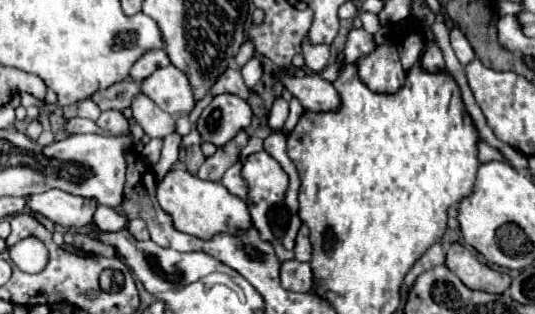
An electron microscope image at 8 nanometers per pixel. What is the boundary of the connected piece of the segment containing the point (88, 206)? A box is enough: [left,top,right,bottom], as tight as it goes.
[27,190,97,228]

